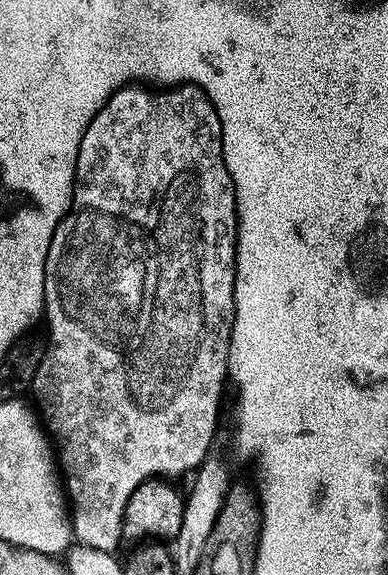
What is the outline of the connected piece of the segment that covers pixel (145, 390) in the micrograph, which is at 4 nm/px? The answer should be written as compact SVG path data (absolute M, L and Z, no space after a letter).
M132 83L119 89L104 105L101 111L85 127L85 135L81 135L81 147L77 151L77 167L75 168L75 194L71 200L71 212L63 218L57 227L53 239L49 243L49 255L45 255L45 283L43 284L43 313L47 317L47 333L51 342L46 342L43 358L37 367L37 375L33 379L30 392L35 393L35 401L39 404L42 424L53 442L57 454L57 465L61 470L61 480L69 498L71 514L71 531L74 540L85 547L93 547L97 551L115 553L123 541L123 516L129 503L129 495L141 487L141 483L152 479L175 479L178 473L190 474L195 471L212 452L211 440L215 437L215 428L219 425L219 399L223 395L223 381L228 380L227 360L229 359L229 343L231 342L231 324L235 318L235 248L239 238L239 216L235 210L235 188L229 175L229 167L225 167L223 158L223 136L221 135L221 119L217 119L217 111L213 103L196 85L172 85L170 87L151 88L139 83Z

